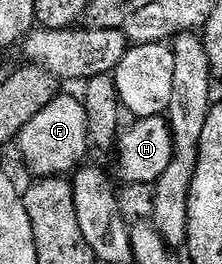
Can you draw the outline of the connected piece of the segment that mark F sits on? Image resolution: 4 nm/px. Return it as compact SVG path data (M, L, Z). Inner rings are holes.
M58 94L37 114L31 122L21 130L18 137L20 156L24 164L33 172L33 177L47 178L49 176L67 177L75 173L85 163L84 155L90 149L88 139L88 123L83 99Z

